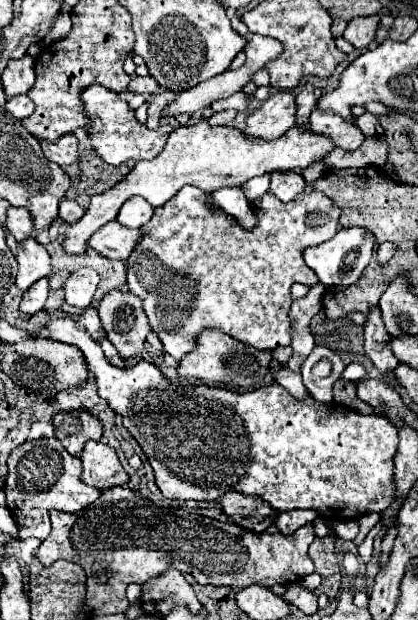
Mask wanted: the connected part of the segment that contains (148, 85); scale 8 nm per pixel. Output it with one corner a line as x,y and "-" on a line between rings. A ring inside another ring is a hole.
146,75
146,77
132,77
128,89
130,89
132,93
148,95
148,93
158,91
158,81
156,81
152,75

